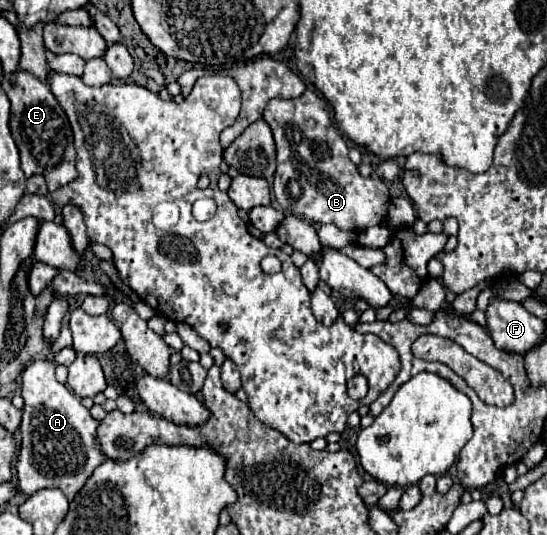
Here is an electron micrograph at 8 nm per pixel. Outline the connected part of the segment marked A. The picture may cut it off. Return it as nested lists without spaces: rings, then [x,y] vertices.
[[[34,360],[22,372],[24,410],[20,424],[22,442],[16,458],[18,490],[30,496],[40,488],[58,488],[68,500],[74,500],[106,456],[96,438],[100,420],[92,418],[80,398],[54,378],[54,368],[50,360]]]

